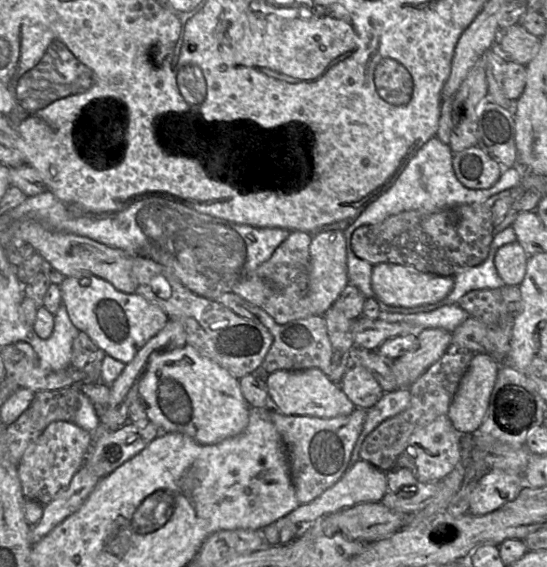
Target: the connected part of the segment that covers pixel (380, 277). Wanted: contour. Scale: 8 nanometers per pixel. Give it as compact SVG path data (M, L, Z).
M380 263L373 266L371 286L377 297L387 305L412 308L433 304L443 300L452 291L453 276L438 276L419 272L413 268L392 263Z

